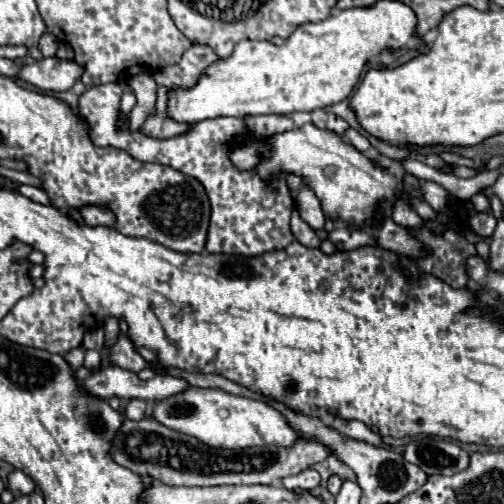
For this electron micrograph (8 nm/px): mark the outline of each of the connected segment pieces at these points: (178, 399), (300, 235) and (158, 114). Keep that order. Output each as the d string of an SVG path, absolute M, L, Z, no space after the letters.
M188 388L182 394L170 396L154 404L154 420L166 428L194 436L200 442L216 448L242 450L252 446L292 446L298 432L286 422L286 418L264 402L226 394L216 388Z
M292 194L294 196L294 214L292 214L292 234L294 234L294 238L300 242L300 244L304 244L304 246L312 246L312 248L318 248L320 246L320 238L316 236L316 232L300 218L300 214L296 207L296 194Z
M158 86L158 100L156 100L154 114L148 116L148 120L142 126L142 132L148 134L148 136L154 136L154 138L170 138L170 136L182 134L184 130L190 128L190 126L184 126L180 122L172 122L172 118L168 118L166 94L168 94L168 90L164 86Z

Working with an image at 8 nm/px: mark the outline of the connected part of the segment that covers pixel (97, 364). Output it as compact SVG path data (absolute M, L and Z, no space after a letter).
M86 350L86 358L84 358L84 366L92 372L100 372L102 368L102 358L96 350Z

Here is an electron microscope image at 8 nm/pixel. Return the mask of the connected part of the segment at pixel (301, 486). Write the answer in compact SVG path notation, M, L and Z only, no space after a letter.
M308 468L292 478L282 478L280 482L288 490L314 490L320 484L320 474L314 468Z

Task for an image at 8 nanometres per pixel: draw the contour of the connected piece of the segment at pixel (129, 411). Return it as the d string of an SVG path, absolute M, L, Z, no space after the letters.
M138 398L130 399L126 404L126 416L130 420L142 420L146 416L146 412L148 412L146 408L148 408L146 401Z

